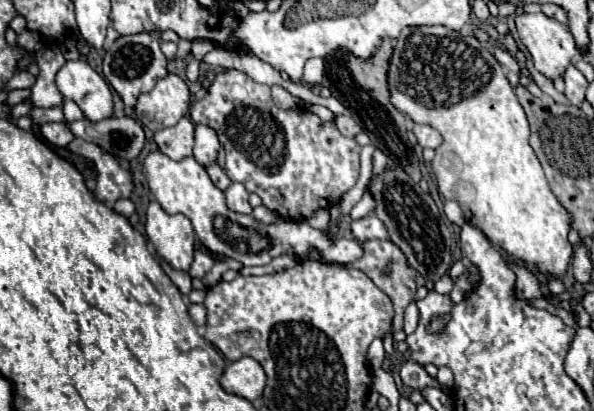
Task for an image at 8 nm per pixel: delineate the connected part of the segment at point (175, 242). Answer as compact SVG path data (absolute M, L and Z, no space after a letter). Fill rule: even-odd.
M156 200L146 212L146 232L156 252L176 270L188 270L194 256L194 228L184 214L166 214Z

